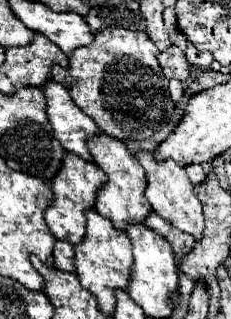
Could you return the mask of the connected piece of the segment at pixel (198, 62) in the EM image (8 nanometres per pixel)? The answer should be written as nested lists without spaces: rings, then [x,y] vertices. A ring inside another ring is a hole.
[[[188,43],[188,49],[186,49],[186,59],[190,61],[192,67],[210,67],[212,65],[212,55],[210,53],[200,53],[192,43]]]

